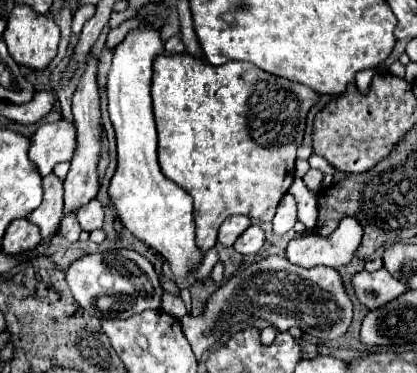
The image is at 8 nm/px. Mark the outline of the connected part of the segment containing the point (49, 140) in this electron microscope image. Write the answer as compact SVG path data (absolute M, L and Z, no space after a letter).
M67 119L53 123L43 123L29 147L29 159L39 167L39 173L45 177L61 161L71 161L77 149L77 127Z

